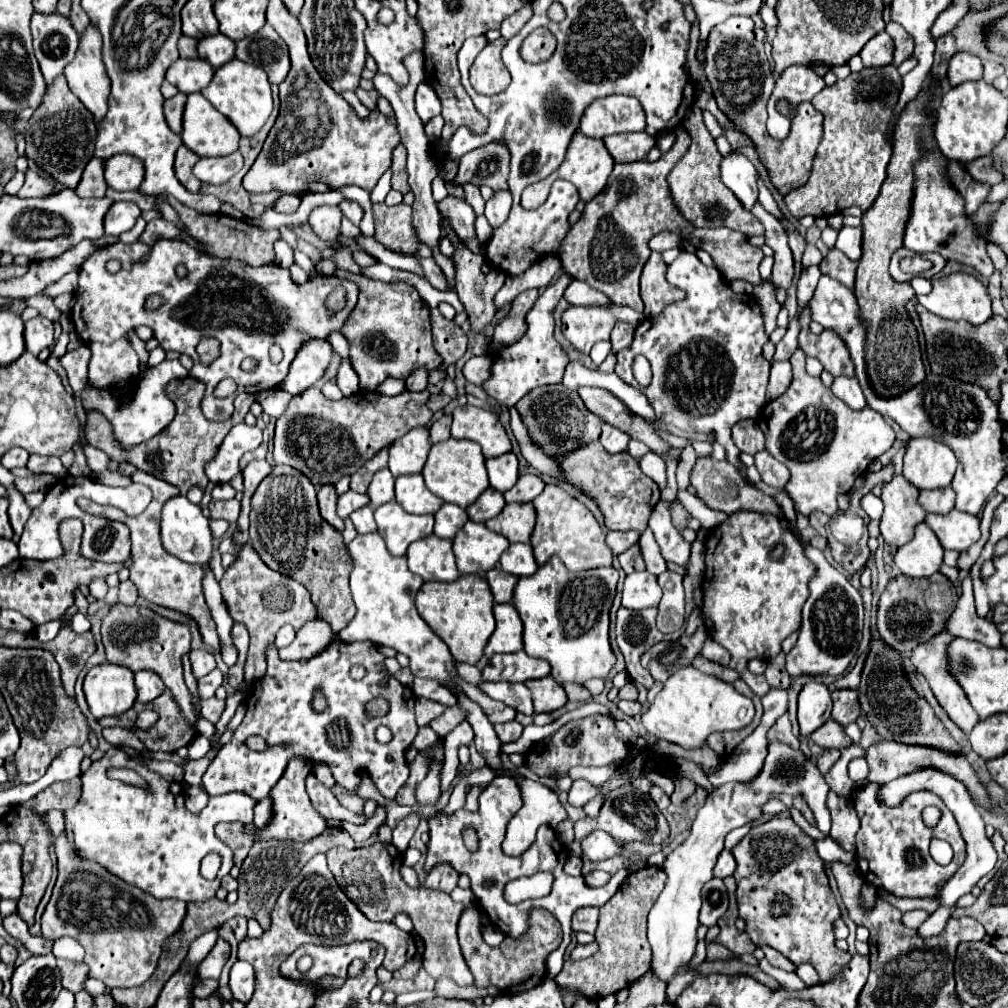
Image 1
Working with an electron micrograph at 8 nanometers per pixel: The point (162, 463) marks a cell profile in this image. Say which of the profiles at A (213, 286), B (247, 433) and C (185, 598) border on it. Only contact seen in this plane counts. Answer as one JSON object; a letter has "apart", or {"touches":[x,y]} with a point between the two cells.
{"A":{"touches":[202,397]},"B":{"touches":[216,449]},"C":{"touches":[159,478]}}

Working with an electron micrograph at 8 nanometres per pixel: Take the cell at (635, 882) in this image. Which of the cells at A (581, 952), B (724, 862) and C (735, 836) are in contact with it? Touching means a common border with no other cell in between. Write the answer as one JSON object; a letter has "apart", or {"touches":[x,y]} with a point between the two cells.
{"A":{"touches":[590,955]},"B":"apart","C":"apart"}

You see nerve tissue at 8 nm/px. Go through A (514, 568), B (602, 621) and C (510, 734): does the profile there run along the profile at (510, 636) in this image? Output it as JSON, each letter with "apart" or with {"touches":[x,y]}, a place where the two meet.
{"A":"apart","B":{"touches":[521,623]},"C":"apart"}

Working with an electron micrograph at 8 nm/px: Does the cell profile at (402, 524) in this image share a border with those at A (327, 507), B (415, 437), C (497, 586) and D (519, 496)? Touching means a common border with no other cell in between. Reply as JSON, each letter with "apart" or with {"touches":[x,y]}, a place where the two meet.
{"A":"apart","B":"apart","C":"apart","D":"apart"}

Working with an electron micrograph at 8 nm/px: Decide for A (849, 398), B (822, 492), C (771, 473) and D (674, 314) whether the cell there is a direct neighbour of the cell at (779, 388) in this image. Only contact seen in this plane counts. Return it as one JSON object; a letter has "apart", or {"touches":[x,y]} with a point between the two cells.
{"A":"apart","B":{"touches":[790,383]},"C":"apart","D":{"touches":[767,382]}}

